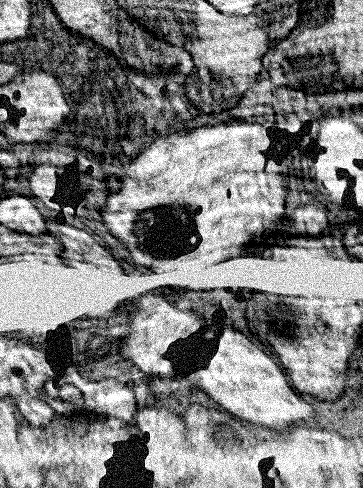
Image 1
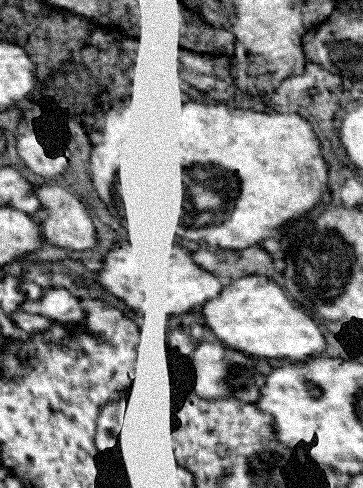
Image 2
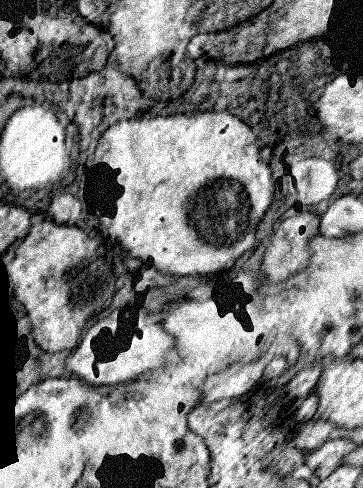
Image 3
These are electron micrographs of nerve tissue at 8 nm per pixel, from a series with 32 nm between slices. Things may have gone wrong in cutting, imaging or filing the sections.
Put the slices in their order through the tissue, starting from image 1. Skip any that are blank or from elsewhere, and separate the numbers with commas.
1, 3, 2

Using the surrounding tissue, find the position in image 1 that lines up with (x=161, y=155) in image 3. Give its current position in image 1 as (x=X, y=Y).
(x=220, y=157)

